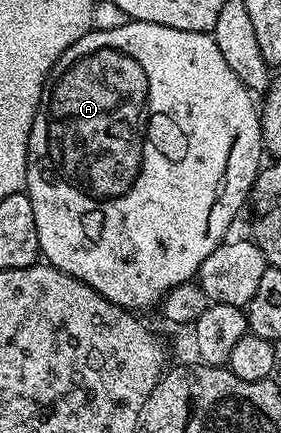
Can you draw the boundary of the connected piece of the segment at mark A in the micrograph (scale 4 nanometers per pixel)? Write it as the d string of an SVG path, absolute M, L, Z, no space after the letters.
M133 19L115 30L94 29L85 33L54 64L28 139L24 192L32 203L32 215L36 215L36 239L41 256L60 271L88 283L88 287L104 295L104 299L131 311L146 309L149 305L157 306L169 289L195 280L204 259L208 259L208 255L212 255L212 251L227 240L226 232L234 216L241 211L246 196L251 196L254 180L264 165L262 118L254 100L255 94L240 83L240 79L236 79L236 71L228 67L210 33L180 31L167 25Z

